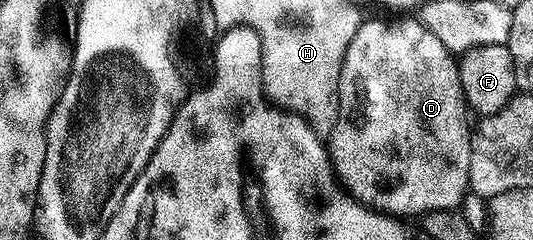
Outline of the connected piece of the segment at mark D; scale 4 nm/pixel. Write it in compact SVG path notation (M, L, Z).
M408 17L399 18L402 19L399 23L385 23L382 19L372 23L359 22L358 32L354 34L348 49L344 53L344 61L340 69L340 81L338 82L338 116L334 126L328 132L330 166L334 168L338 182L359 203L365 203L367 207L391 217L422 215L425 211L446 211L449 207L454 206L457 208L468 194L470 181L471 132L468 127L466 131L468 108L466 100L462 98L458 63L450 50L439 39L435 39L427 28L416 23L414 25L406 18Z

